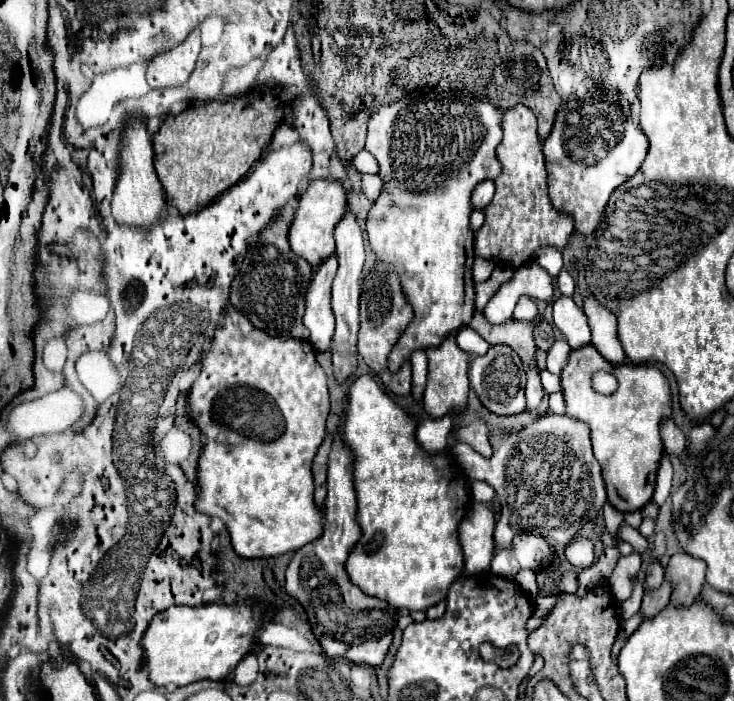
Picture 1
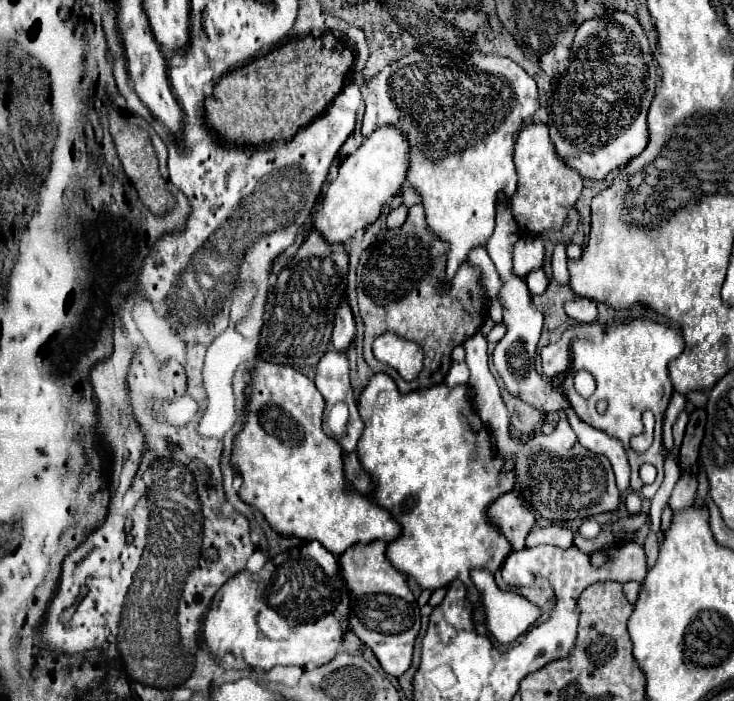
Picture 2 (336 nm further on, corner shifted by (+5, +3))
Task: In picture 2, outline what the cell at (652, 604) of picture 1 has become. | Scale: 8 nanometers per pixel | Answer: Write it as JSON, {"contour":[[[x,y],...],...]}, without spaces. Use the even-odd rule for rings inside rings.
{"contour":[[[683,469],[681,475],[679,475],[679,479],[677,479],[677,483],[675,483],[675,489],[671,493],[671,499],[669,499],[671,509],[673,511],[679,511],[683,507],[693,505],[695,493],[697,493],[697,475]]]}

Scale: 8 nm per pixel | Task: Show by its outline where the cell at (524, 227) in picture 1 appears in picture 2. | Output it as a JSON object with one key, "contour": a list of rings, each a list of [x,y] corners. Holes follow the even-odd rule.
{"contour":[[[531,123],[521,129],[515,141],[515,167],[519,175],[519,187],[511,197],[511,207],[515,207],[515,221],[519,229],[523,233],[537,235],[545,229],[561,229],[569,209],[581,195],[583,177],[559,159],[545,123]]]}

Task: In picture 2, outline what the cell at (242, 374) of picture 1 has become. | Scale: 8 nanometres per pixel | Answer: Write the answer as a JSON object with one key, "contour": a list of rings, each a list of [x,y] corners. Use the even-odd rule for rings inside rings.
{"contour":[[[257,363],[247,403],[245,429],[237,435],[231,457],[235,471],[243,475],[239,497],[257,507],[277,533],[285,537],[293,535],[305,541],[315,539],[333,555],[345,553],[353,543],[373,543],[377,539],[387,543],[395,541],[401,535],[401,525],[393,521],[387,509],[377,507],[371,497],[355,493],[347,485],[343,473],[343,449],[321,429],[323,409],[325,397],[321,397],[315,383],[307,375],[289,365]]]}

